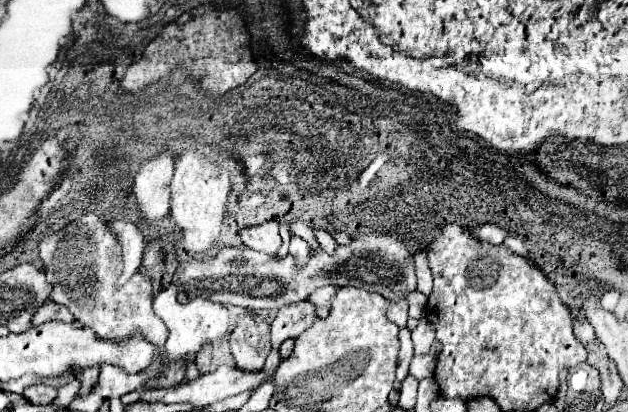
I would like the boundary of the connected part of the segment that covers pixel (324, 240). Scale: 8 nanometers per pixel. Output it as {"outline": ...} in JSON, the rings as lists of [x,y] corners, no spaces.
{"outline":[[[314,229],[313,232],[321,248],[324,251],[326,251],[328,254],[334,255],[336,247],[338,245],[334,240],[334,238],[329,233],[327,233],[326,231],[323,231],[322,229],[321,230]]]}

